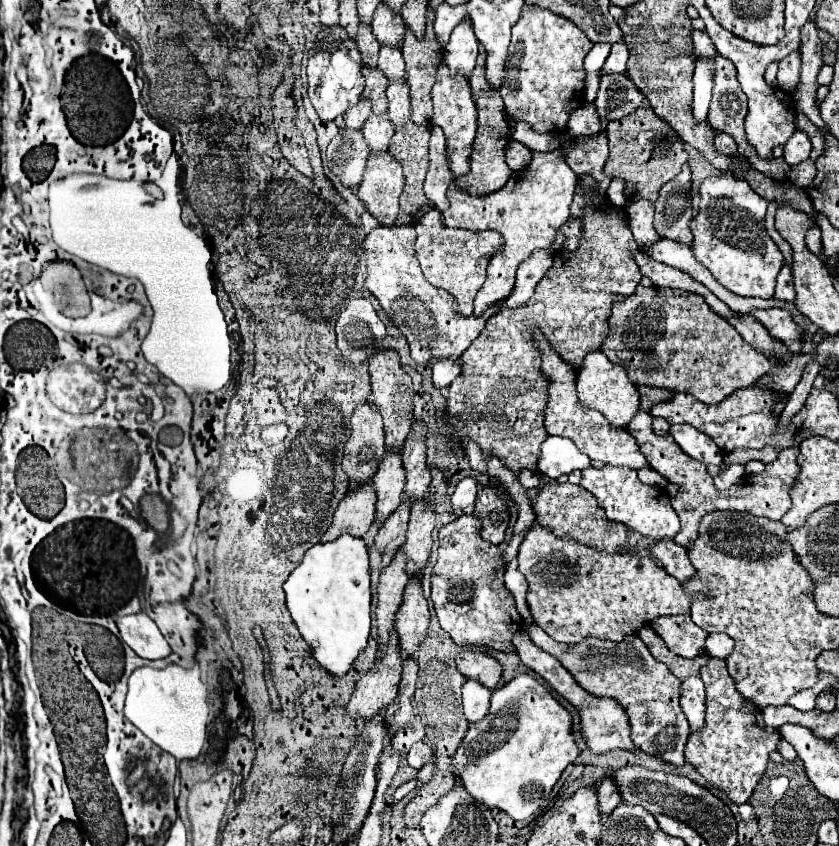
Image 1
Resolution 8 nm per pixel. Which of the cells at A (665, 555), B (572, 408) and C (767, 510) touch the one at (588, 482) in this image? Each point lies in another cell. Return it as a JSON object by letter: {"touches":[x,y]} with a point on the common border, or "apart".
{"A":{"touches":[661,539]},"B":{"touches":[622,465]},"C":{"touches":[677,517]}}

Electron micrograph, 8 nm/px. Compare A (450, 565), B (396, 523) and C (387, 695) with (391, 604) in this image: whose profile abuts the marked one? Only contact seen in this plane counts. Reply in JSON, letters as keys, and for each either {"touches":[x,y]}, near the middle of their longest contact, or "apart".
{"A":"apart","B":{"touches":[394,553]},"C":{"touches":[387,643]}}

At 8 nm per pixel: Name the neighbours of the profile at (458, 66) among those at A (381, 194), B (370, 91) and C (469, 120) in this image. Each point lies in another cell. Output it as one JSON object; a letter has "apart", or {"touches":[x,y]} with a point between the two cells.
{"A":"apart","B":"apart","C":{"touches":[451,72]}}

